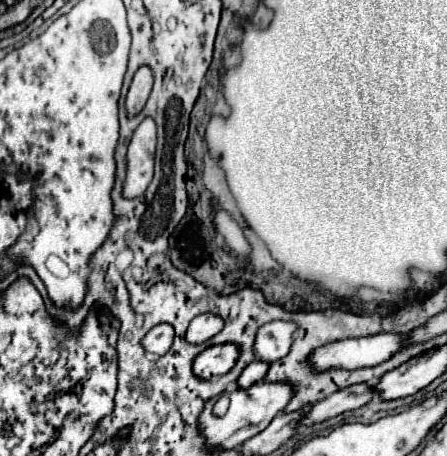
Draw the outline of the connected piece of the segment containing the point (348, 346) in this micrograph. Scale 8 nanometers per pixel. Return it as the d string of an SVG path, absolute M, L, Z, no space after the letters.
M375 334L353 340L339 340L311 354L313 368L323 372L329 368L365 368L385 362L401 348L397 334Z

